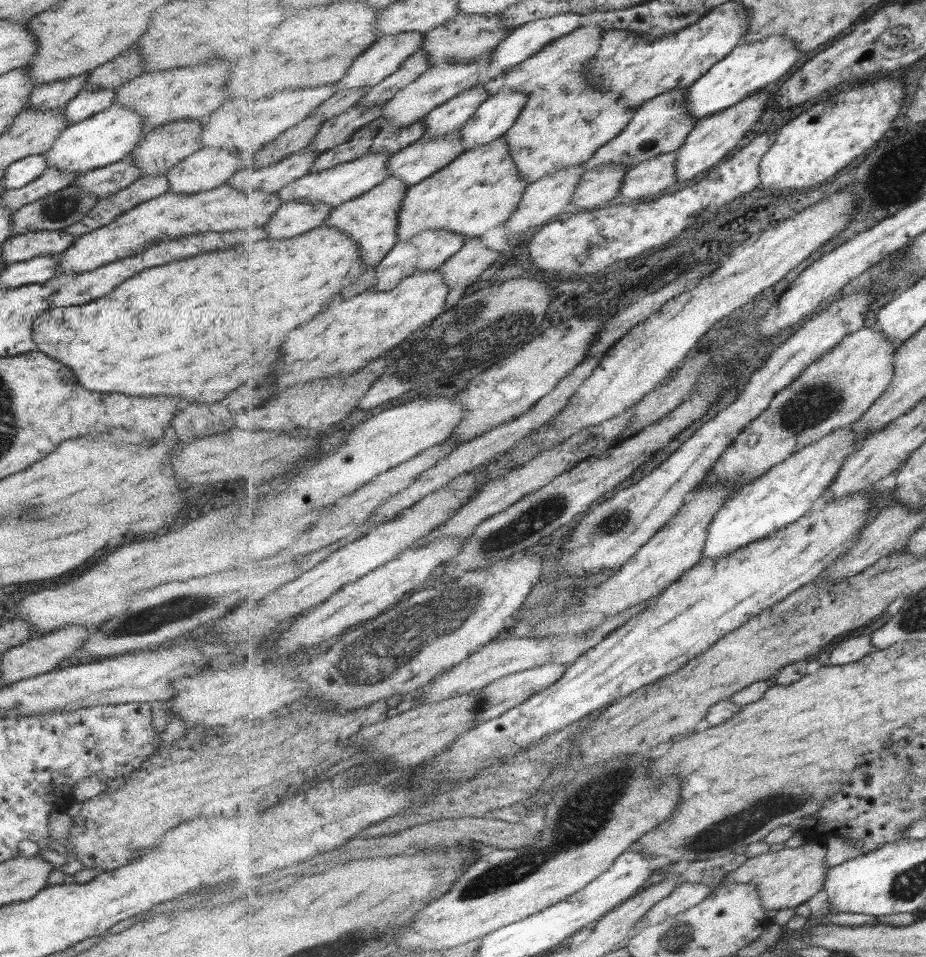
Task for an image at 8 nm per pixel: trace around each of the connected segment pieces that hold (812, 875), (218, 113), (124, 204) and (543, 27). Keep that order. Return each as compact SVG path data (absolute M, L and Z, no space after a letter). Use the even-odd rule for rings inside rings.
M807 841L796 848L784 846L780 851L768 851L751 857L745 861L743 866L730 872L718 886L712 888L715 890L731 882L751 883L758 888L767 910L795 909L824 890L827 873L830 870L826 865L827 847L828 845L821 844L819 841Z
M327 84L321 87L301 88L301 90L283 90L277 92L271 98L259 98L259 100L247 100L241 102L239 106L239 116L237 116L237 100L225 102L223 108L219 106L219 110L215 110L209 118L207 118L207 126L203 126L203 136L200 139L200 145L211 146L211 148L223 148L227 150L247 150L247 152L257 152L261 150L268 142L273 142L279 134L283 134L297 126L302 120L313 114L327 100L337 93L334 84ZM239 118L239 124L237 124Z
M164 174L141 176L129 186L123 187L113 194L103 196L79 222L70 224L63 230L76 238L80 234L91 232L113 222L115 218L127 212L131 207L157 198L156 196L167 191L168 180Z
M562 14L539 19L514 28L510 35L493 51L493 72L499 75L533 58L542 48L558 38L571 34L581 24L581 15Z

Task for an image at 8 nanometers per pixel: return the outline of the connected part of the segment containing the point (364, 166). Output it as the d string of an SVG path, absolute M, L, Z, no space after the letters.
M389 153L370 154L351 162L338 164L327 170L307 173L299 180L295 180L283 187L278 192L280 194L279 200L281 200L282 204L292 201L303 202L303 204L327 204L327 206L334 209L341 206L342 203L345 204L359 198L358 196L385 182L388 177L389 157Z

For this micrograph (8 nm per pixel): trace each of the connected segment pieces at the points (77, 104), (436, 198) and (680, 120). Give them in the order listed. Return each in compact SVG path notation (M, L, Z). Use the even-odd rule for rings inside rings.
M81 89L74 98L65 106L64 115L68 124L83 120L101 109L108 108L114 103L113 89L95 89L95 92L87 92Z
M505 137L499 138L489 145L485 144L485 146L466 150L445 168L418 185L410 187L399 213L399 241L409 240L412 236L426 230L455 231L466 238L483 236L485 232L489 232L489 228L506 224L513 217L513 213L517 211L517 207L522 202L527 185L511 154L510 147L507 146Z
M675 88L667 94L661 94L649 102L645 102L636 110L630 124L623 128L621 134L607 145L599 148L595 156L586 162L586 170L609 163L617 163L631 168L658 154L677 151L683 147L686 139L691 135L691 131L698 124L698 120L685 108L687 92L688 90L685 88Z

